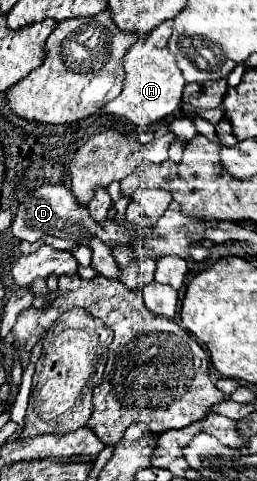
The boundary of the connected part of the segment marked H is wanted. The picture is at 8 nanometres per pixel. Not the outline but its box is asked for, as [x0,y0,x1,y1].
[100,20,186,130]

